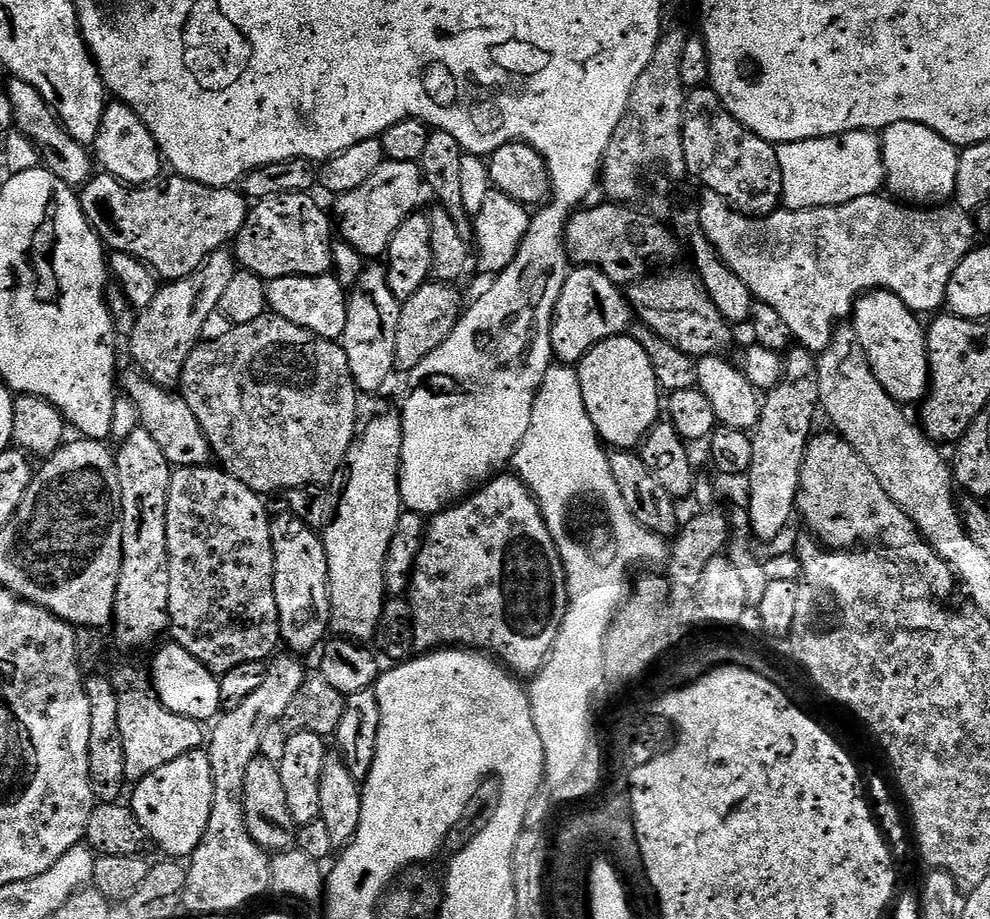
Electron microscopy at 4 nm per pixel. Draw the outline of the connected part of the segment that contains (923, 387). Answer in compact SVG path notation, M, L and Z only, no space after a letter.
M883 290L863 293L850 317L850 326L858 334L862 350L866 350L874 378L882 382L886 394L901 406L919 405L928 395L928 338L925 325L920 325L920 320L921 317L911 312L902 298Z

